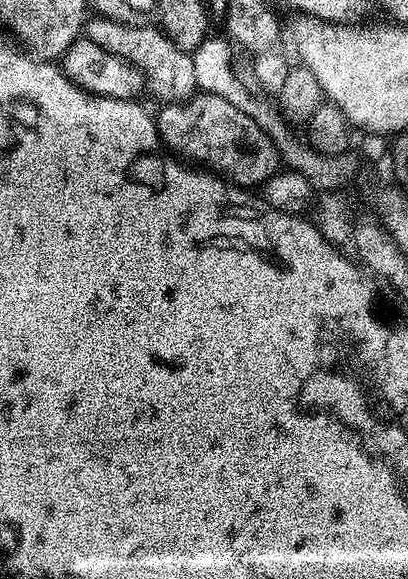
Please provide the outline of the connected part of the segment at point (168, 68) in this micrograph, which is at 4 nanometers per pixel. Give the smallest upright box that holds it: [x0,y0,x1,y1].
[85,16,197,103]

